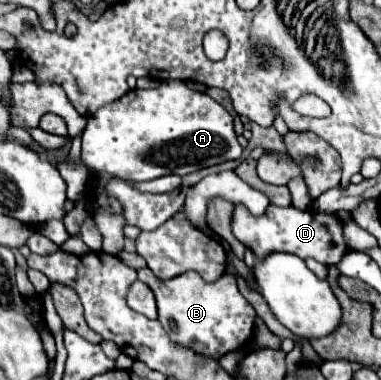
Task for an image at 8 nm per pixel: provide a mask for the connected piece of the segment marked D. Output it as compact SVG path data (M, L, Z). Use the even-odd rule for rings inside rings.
M235 206L233 212L233 234L237 240L249 248L257 260L263 260L263 256L271 256L271 252L287 252L295 254L301 260L313 258L325 266L331 266L337 262L349 246L343 240L343 222L335 214L323 214L317 210L295 210L293 206L281 208L281 206L269 206L267 212L259 218L255 218L245 206Z

